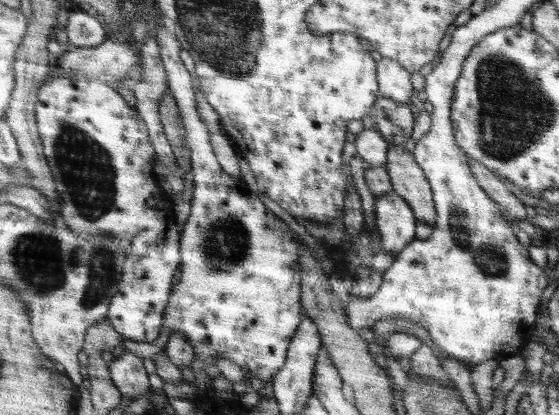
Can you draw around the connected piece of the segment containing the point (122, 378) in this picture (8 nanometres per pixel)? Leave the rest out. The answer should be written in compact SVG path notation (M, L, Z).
M127 351L122 357L113 359L108 364L110 378L117 390L122 395L127 395L129 399L144 399L150 390L147 371L143 367L143 358L137 357L133 353Z

